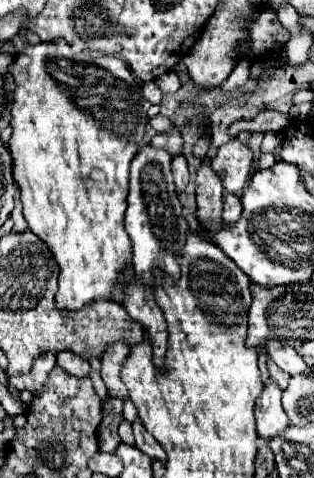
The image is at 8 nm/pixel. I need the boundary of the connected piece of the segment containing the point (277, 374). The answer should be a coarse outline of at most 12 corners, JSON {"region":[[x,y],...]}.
{"region":[[268,359],[270,377],[280,385],[287,388],[290,375],[282,369],[276,369]]}

